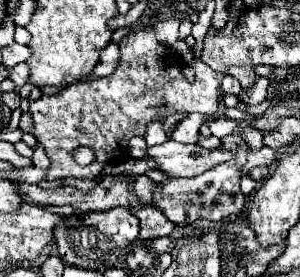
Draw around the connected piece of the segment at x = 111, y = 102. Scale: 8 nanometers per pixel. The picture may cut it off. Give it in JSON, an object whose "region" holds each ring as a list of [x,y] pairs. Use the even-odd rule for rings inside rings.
{"region":[[[140,27],[128,33],[120,41],[120,63],[108,77],[98,77],[84,83],[74,83],[62,89],[58,95],[42,95],[30,103],[34,119],[34,137],[44,145],[50,159],[48,181],[60,177],[96,179],[102,169],[126,153],[132,137],[144,137],[148,123],[156,119],[168,119],[176,113],[204,113],[216,115],[220,107],[220,83],[224,75],[232,75],[240,81],[244,91],[250,91],[258,79],[254,67],[230,67],[228,73],[212,71],[204,61],[192,59],[188,67],[194,71],[194,81],[184,77],[184,67],[170,47],[158,43],[152,27]],[[90,147],[96,159],[80,167],[74,161],[74,149]]]}

